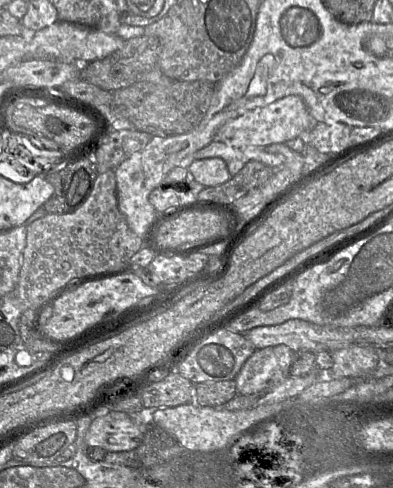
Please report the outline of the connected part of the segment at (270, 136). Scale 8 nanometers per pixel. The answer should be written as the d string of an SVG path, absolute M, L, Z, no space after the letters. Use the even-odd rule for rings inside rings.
M289 95L226 122L219 128L214 140L219 140L231 147L266 147L271 144L285 143L297 137L302 137L304 142L304 136L313 125L313 118L303 99L297 95Z

